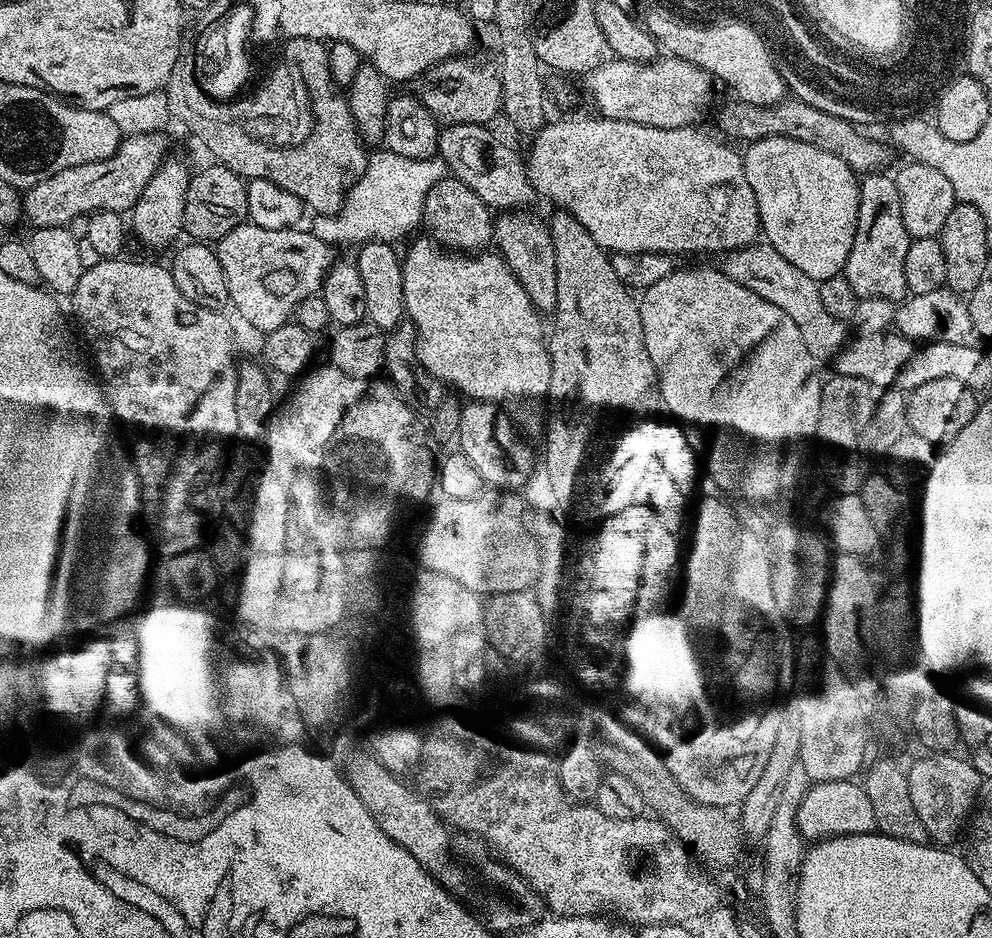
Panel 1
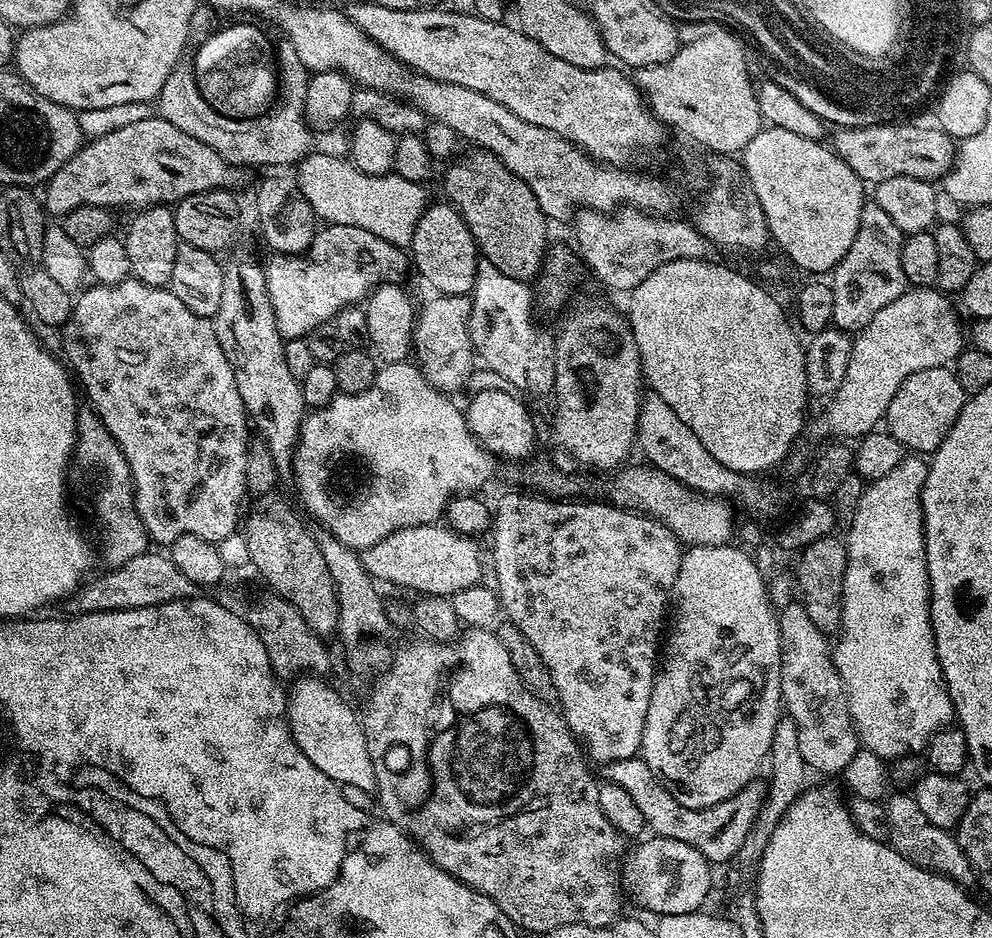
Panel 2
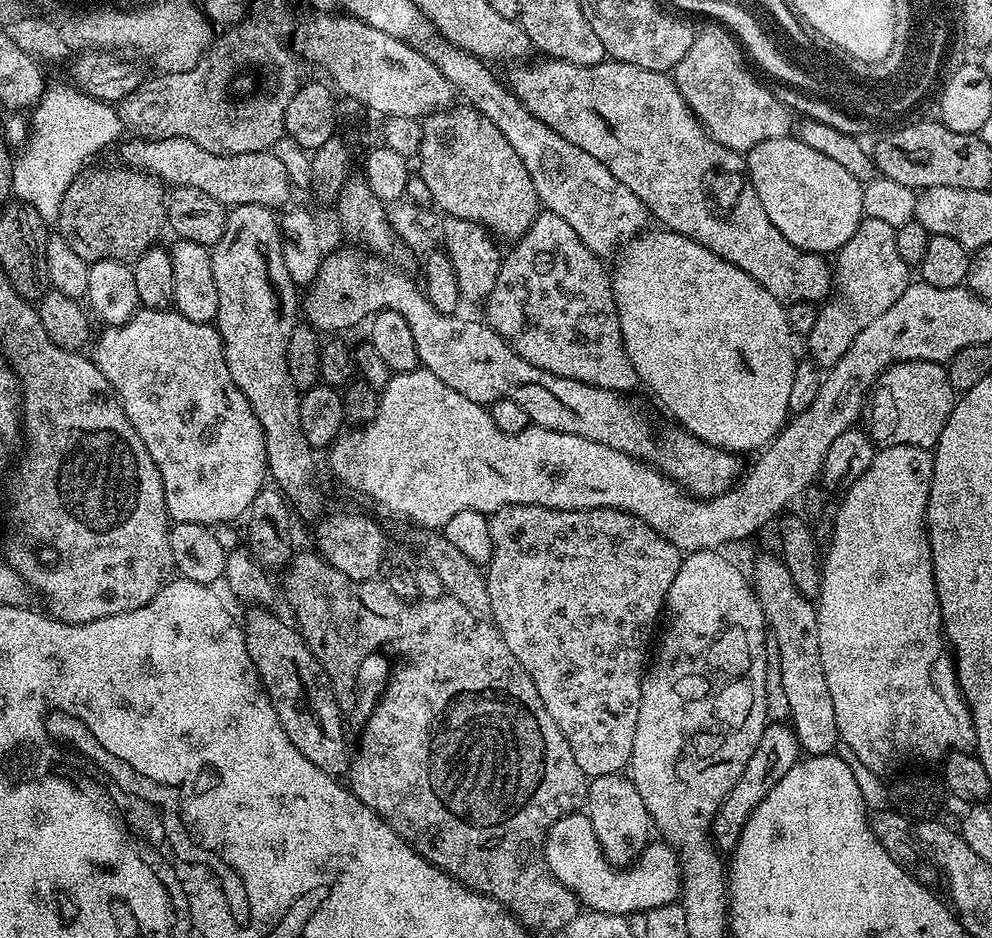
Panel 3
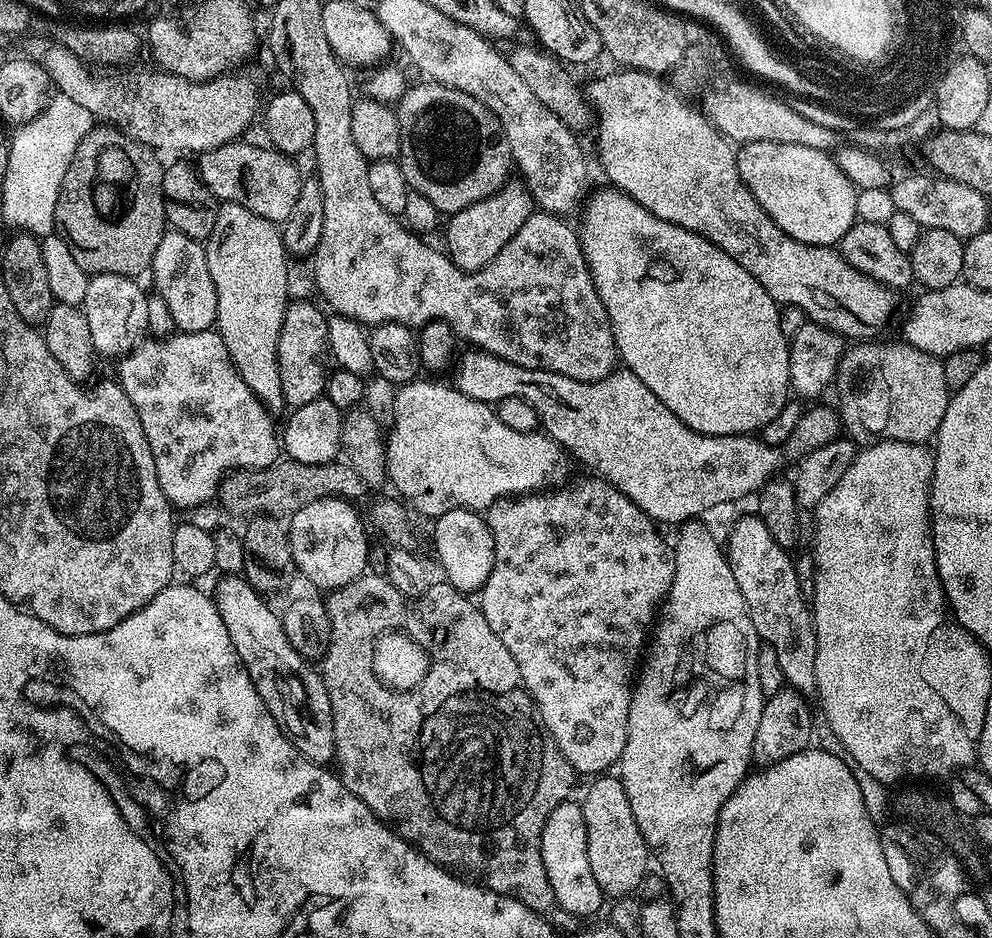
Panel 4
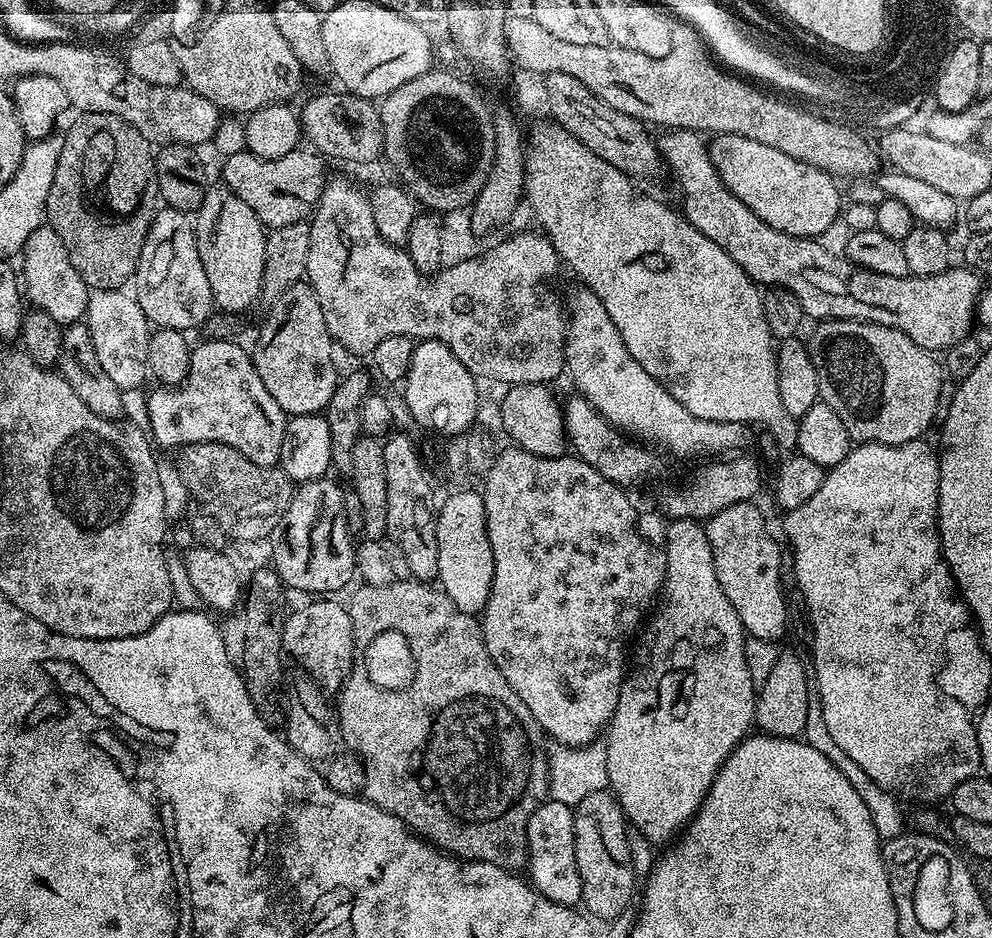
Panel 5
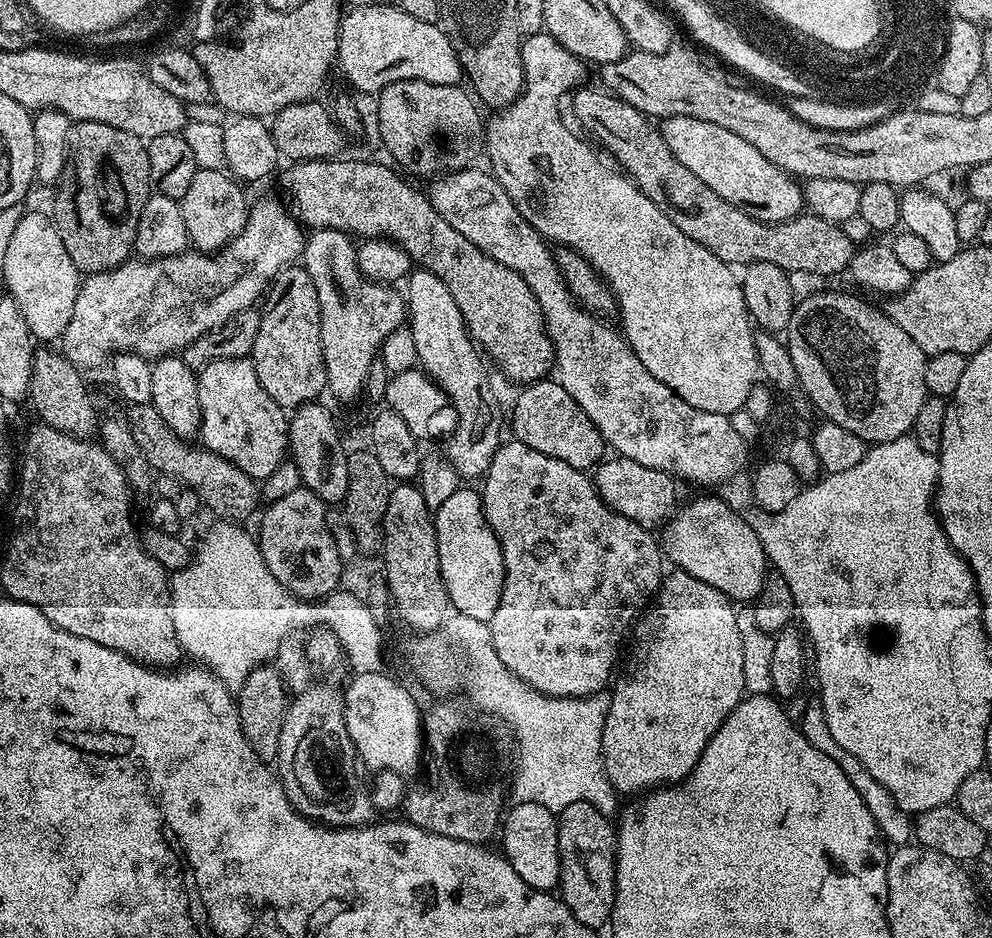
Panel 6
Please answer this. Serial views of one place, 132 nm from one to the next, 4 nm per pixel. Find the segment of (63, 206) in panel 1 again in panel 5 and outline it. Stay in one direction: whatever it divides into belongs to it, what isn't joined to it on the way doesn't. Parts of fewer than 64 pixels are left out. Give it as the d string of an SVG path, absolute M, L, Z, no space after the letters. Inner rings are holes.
M247 150L225 156L222 160L223 187L238 194L238 198L242 198L242 202L246 202L246 206L250 206L250 210L254 210L254 214L258 214L260 221L269 229L299 224L315 209L326 183L325 161L315 151L302 151L292 151L273 161L267 161Z

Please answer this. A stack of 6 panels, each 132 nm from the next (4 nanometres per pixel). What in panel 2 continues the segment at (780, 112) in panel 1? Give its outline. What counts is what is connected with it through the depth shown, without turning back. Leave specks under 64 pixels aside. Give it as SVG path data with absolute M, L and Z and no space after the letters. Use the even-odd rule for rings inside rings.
M920 122L837 127L832 140L830 136L830 147L868 186L874 186L886 178L899 176L936 182L945 177L953 167L958 144L940 128L931 128L918 123Z

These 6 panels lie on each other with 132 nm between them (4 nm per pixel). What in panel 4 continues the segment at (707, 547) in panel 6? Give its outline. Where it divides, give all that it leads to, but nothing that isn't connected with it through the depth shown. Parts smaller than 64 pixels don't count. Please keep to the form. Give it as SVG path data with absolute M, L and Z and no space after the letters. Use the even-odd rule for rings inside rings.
M751 514L751 515L752 516L744 516L744 517L741 518L741 520L734 521L733 524L732 524L732 529L730 529L729 532L728 532L728 544L727 544L727 540L726 540L726 555L728 557L728 565L730 566L730 570L734 570L734 582L738 582L738 590L742 590L742 598L746 598L746 606L750 610L750 618L754 622L754 630L756 631L756 633L758 633L760 635L761 641L763 641L763 643L768 644L774 650L774 654L776 655L776 667L778 669L779 675L781 677L783 677L783 679L784 679L784 676L785 676L785 678L788 679L788 680L785 680L785 681L787 681L787 683L789 685L791 685L791 687L795 688L797 692L799 692L801 694L815 693L815 691L816 691L816 675L814 674L814 658L816 657L816 625L813 624L813 622L812 622L812 613L810 611L809 601L806 599L806 592L805 592L805 600L804 600L804 592L803 592L802 589L800 589L800 576L799 576L798 573L796 573L796 568L795 568L794 565L792 565L791 558L788 557L789 553L786 551L785 548L783 548L783 546L781 546L781 544L779 544L778 542L774 542L774 538L770 534L770 530L766 530L766 522L762 522L760 520L759 515L756 515L756 514Z

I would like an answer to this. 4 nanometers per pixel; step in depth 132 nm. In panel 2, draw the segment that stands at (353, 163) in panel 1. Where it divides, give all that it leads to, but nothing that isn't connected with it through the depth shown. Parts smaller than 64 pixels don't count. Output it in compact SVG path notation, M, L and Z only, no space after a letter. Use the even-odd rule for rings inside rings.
M287 42L281 44L281 48L279 46L275 49L278 95L275 103L260 116L236 119L216 112L199 93L191 63L187 63L184 68L177 64L170 78L166 78L166 86L162 86L158 97L158 114L166 122L170 122L170 126L178 126L182 134L190 134L190 138L206 142L206 146L222 154L230 165L239 166L244 170L264 168L267 164L295 165L303 160L313 147L314 132L304 115L310 73L304 67L302 58L298 58L298 50L294 50L294 46Z

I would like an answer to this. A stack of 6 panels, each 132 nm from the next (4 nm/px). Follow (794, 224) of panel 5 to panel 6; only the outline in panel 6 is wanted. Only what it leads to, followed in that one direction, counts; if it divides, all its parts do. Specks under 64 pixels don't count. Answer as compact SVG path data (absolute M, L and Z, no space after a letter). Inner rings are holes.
M669 116L659 129L666 146L670 146L670 154L674 154L686 170L702 178L718 198L726 198L726 202L738 206L747 216L767 224L781 224L801 215L805 207L804 189L797 177L774 166L770 158L758 154L758 150L754 150L750 142L738 138L738 134L714 126L714 122L702 122L702 118L689 116Z

